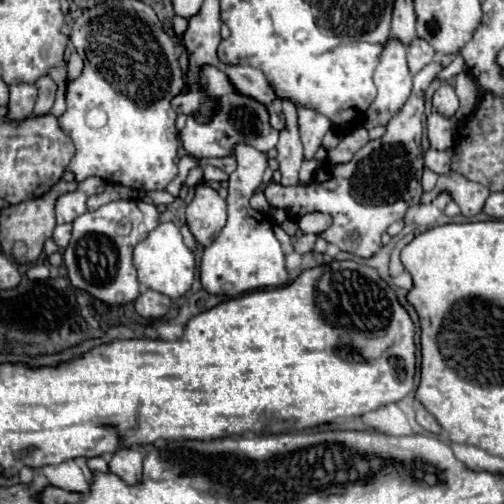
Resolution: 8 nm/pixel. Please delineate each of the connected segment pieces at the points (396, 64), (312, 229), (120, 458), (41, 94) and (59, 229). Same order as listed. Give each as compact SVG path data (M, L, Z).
M390 39L386 43L374 73L374 83L378 95L372 101L370 109L366 111L364 117L366 129L386 125L410 97L412 75L406 65L406 45L402 45L398 39Z
M308 213L302 217L302 221L298 219L298 227L302 223L302 231L304 233L314 233L320 235L322 231L326 231L332 223L332 217L328 217L326 213Z
M134 447L118 449L112 455L108 467L110 467L110 473L116 473L126 483L134 485L140 481L140 475L142 475L142 453Z
M40 77L36 81L38 87L38 99L36 99L36 107L34 107L34 115L46 115L54 103L54 95L56 95L56 83L50 77Z
M64 223L64 225L56 225L54 229L54 241L58 243L58 247L66 247L70 241L70 233L72 233L72 223Z

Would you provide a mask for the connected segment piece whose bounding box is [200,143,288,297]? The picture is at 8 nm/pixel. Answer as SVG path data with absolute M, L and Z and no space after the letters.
M244 143L234 147L234 157L238 161L238 167L234 173L230 173L228 179L228 197L226 197L228 221L220 231L220 235L216 237L216 241L204 249L200 261L202 287L210 295L222 297L234 297L250 289L280 287L288 281L284 253L280 241L272 231L272 223L264 223L266 217L250 207L250 197L262 185L262 175L264 169L268 167L268 159L262 151Z

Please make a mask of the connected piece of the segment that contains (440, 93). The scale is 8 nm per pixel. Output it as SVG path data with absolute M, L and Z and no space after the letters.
M442 83L440 89L432 97L432 105L440 115L452 117L458 111L458 97L454 93L454 87L448 83Z

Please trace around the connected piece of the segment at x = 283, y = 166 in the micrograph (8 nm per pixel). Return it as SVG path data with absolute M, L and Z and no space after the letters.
M282 101L284 115L286 115L286 129L280 131L280 141L276 145L278 149L278 163L282 173L282 185L296 185L298 183L298 171L304 161L302 155L302 141L298 135L298 117L296 117L296 105L292 101Z

